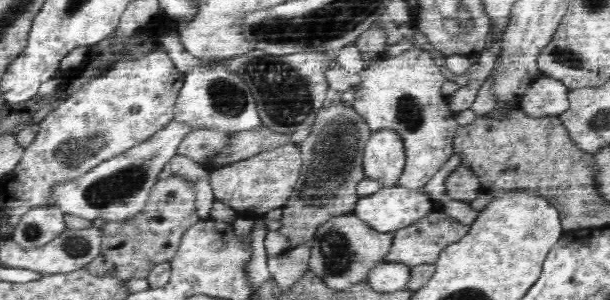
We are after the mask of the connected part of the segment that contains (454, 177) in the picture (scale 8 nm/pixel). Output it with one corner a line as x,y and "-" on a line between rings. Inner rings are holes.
461,164
446,178
445,190
453,200
469,203
479,196
482,185
480,178

